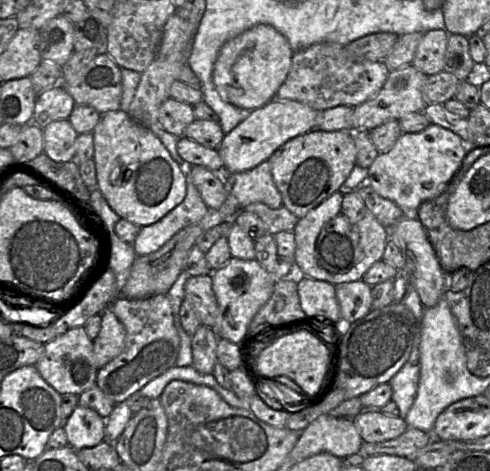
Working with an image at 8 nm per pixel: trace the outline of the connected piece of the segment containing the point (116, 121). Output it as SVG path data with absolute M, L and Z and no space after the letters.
M119 109L101 114L92 134L97 188L120 218L139 227L151 225L183 201L187 169L171 157L147 125Z

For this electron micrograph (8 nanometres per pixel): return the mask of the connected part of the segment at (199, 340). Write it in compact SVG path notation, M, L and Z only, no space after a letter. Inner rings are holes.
M200 325L192 336L192 366L201 374L212 374L217 362L216 349L219 337L216 332Z

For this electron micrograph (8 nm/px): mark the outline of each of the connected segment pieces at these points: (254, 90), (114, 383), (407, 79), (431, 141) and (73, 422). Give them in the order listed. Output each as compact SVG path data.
M257 24L221 47L213 67L213 83L223 101L252 111L275 99L290 71L292 56L283 34L270 25Z
M166 294L143 299L119 296L111 303L110 309L125 328L125 343L117 357L98 369L96 386L117 405L175 366L180 350L180 338Z
M413 65L390 71L378 93L354 108L354 130L371 131L387 121L399 120L408 113L423 112L427 103L423 99L422 87L427 76Z
M431 123L420 132L402 133L392 149L379 153L368 168L366 185L397 204L405 215L416 215L420 204L441 194L462 166L467 145L449 129Z
M77 405L65 419L63 428L68 445L74 450L91 448L105 440L106 419L93 409Z

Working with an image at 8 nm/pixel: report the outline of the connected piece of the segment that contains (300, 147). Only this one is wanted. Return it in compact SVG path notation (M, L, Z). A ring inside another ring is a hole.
M314 129L290 139L268 159L283 206L296 217L304 217L333 193L340 191L356 165L357 149L353 132Z

